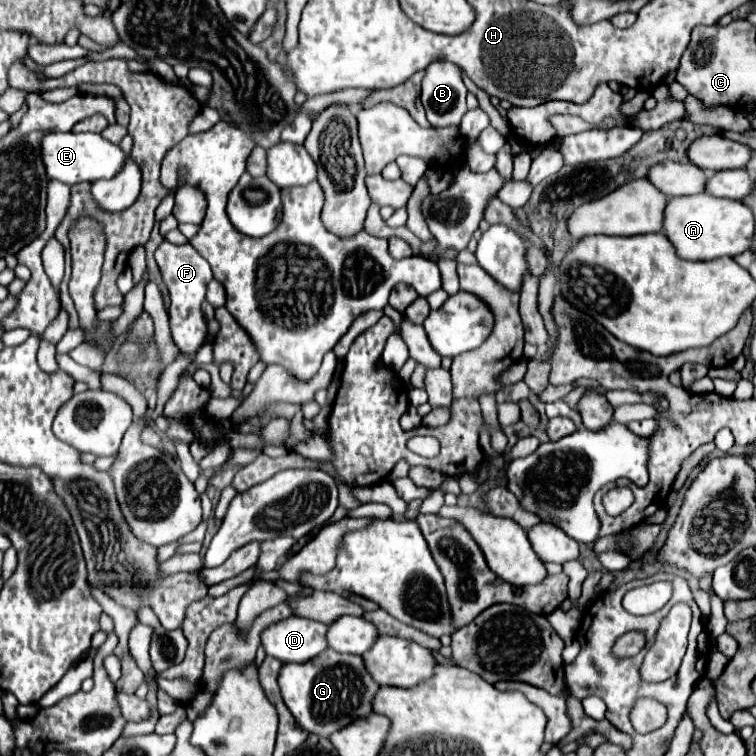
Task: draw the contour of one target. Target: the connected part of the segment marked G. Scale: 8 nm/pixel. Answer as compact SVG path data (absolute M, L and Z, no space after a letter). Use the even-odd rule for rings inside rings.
M326 649L306 663L286 663L280 671L278 685L296 723L304 727L304 731L320 737L330 737L352 721L368 717L372 713L372 699L380 689L368 669L364 669L360 655L336 653L334 649Z

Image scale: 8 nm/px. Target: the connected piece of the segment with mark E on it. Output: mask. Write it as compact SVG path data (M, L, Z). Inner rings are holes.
M50 133L42 139L42 159L50 179L76 185L82 181L94 183L98 179L112 179L124 167L126 153L120 145L110 143L96 133Z

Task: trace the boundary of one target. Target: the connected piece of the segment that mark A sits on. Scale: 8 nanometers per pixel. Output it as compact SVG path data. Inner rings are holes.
M708 193L672 197L666 205L664 233L676 247L678 257L690 261L712 261L718 257L736 257L752 247L754 215L752 211L732 199L716 199Z

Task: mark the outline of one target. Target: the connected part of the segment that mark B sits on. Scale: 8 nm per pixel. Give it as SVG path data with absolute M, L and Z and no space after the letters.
M434 61L422 81L422 105L432 127L460 125L466 107L466 85L460 67L450 61Z

